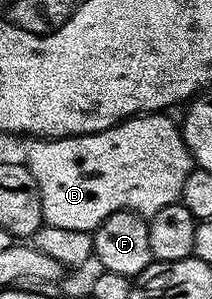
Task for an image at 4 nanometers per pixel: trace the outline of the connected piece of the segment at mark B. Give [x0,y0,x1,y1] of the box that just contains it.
[26,112,194,232]

